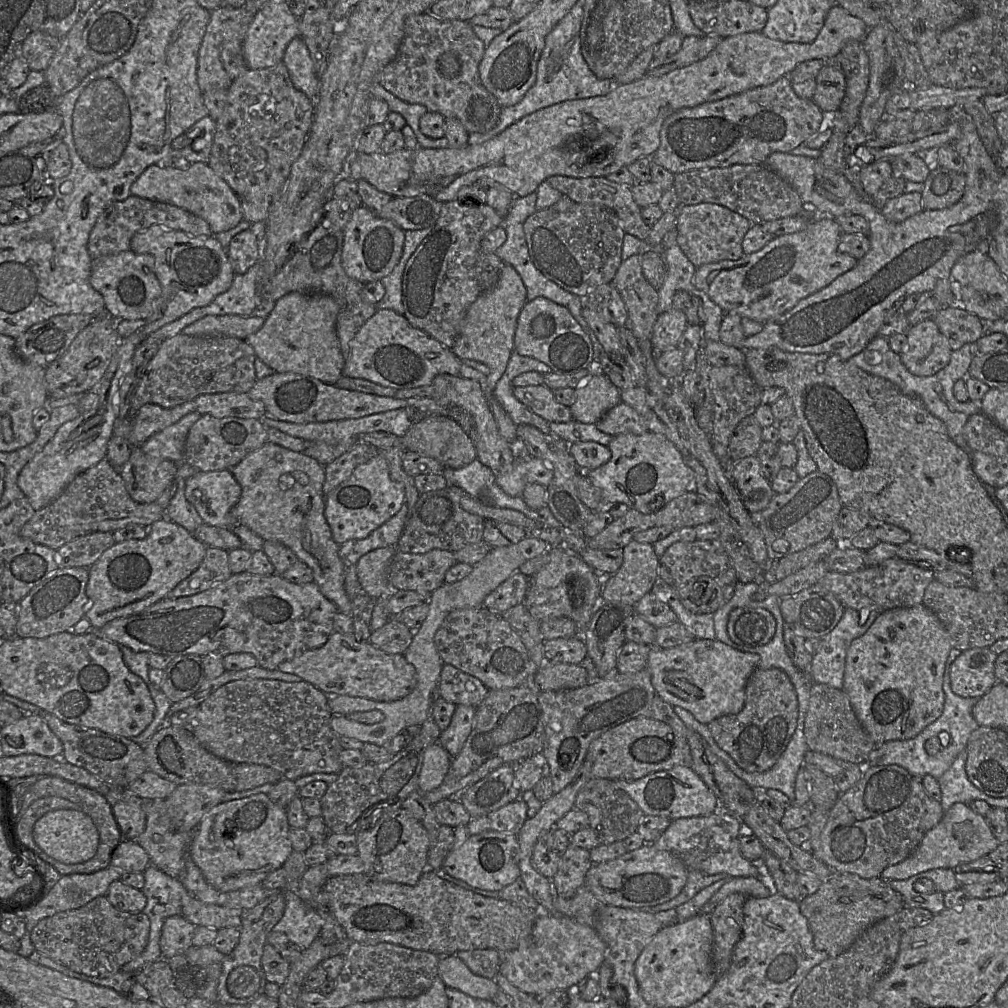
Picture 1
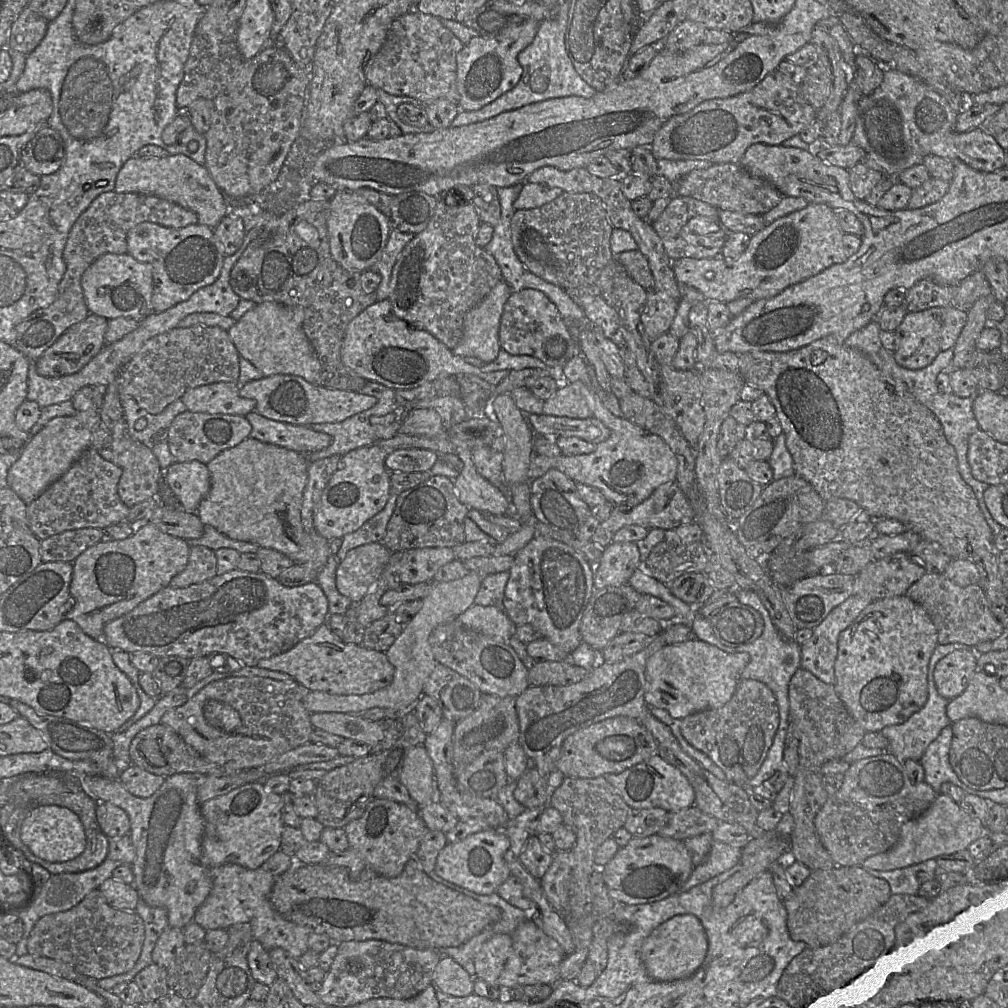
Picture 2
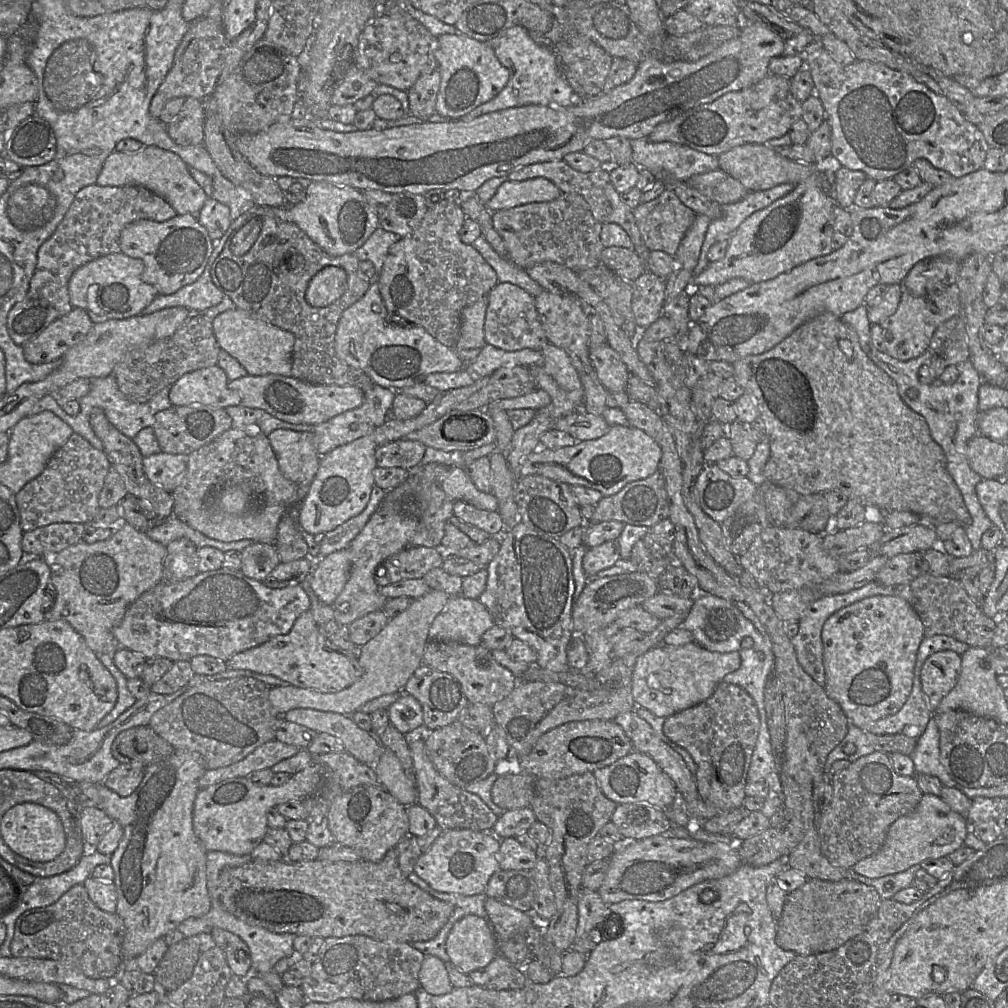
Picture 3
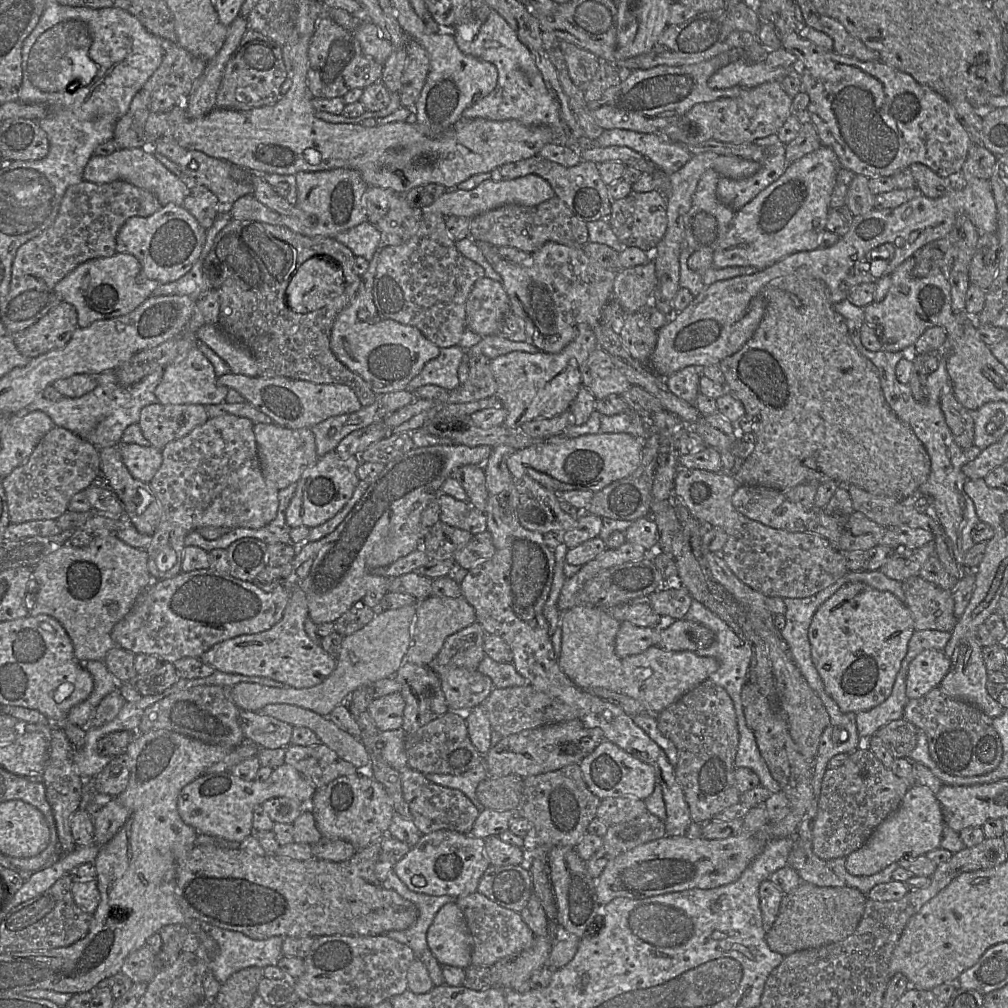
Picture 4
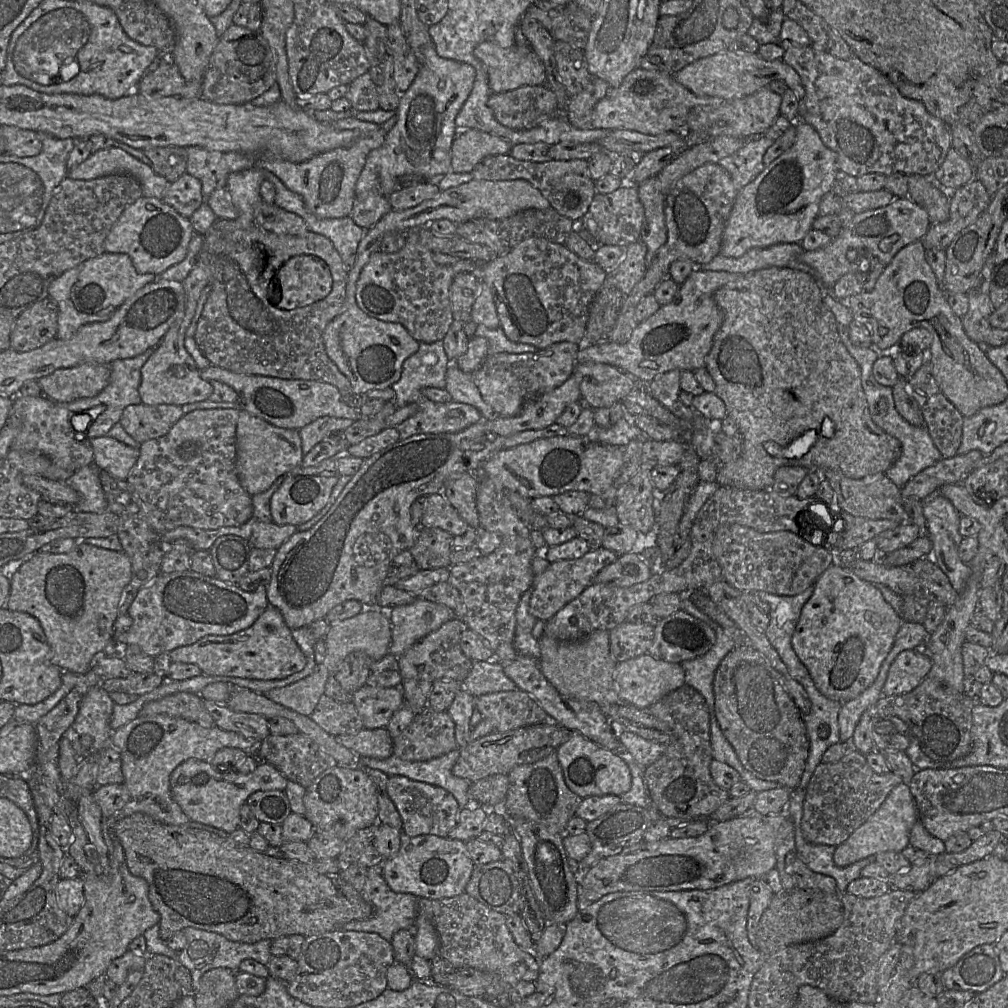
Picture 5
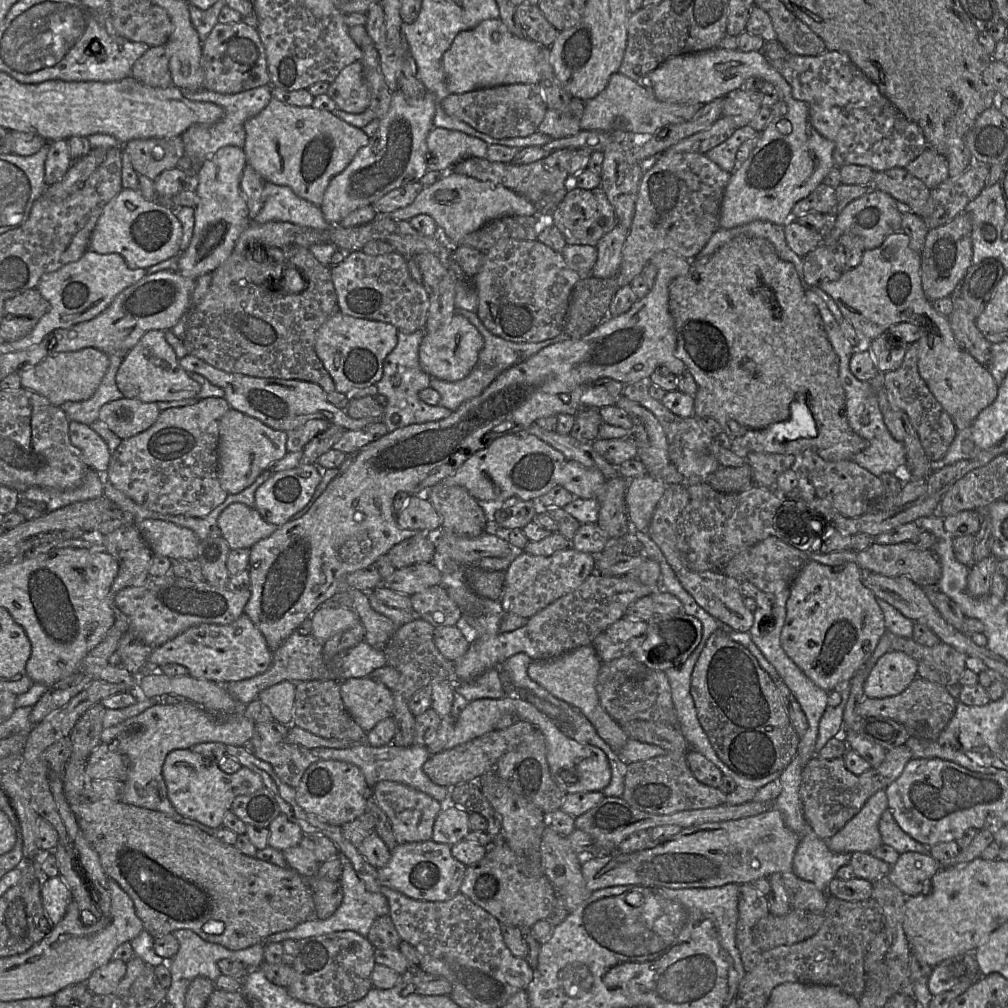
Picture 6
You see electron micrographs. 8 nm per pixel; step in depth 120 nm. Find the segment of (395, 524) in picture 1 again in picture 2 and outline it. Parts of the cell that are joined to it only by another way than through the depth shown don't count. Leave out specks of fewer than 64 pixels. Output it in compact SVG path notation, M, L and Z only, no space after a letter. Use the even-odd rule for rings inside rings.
M392 490L385 507L380 512L366 521L356 531L343 536L338 553L331 555L331 557L337 557L341 561L351 549L369 543L382 542L386 535L387 524L395 508L397 494Z

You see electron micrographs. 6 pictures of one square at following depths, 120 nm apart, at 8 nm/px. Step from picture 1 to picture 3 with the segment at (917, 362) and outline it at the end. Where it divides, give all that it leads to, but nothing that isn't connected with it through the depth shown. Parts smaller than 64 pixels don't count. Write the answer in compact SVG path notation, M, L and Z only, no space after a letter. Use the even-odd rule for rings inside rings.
M955 284L922 297L913 296L902 288L896 312L879 324L884 329L885 353L902 361L921 356L929 349L936 328L958 314L959 288Z

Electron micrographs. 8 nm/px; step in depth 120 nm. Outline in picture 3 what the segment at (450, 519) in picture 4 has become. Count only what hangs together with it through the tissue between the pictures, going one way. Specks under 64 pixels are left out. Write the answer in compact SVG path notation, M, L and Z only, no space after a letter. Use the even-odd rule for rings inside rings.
M454 501L453 514L460 520L484 530L493 537L505 532L505 524L498 511L481 510L466 502Z

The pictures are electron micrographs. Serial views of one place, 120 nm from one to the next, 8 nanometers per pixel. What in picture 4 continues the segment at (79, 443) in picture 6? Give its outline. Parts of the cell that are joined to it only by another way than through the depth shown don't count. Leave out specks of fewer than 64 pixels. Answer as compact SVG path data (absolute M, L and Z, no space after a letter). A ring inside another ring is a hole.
M121 441L117 445L130 474L137 480L149 483L161 466L161 450L153 446L140 446Z

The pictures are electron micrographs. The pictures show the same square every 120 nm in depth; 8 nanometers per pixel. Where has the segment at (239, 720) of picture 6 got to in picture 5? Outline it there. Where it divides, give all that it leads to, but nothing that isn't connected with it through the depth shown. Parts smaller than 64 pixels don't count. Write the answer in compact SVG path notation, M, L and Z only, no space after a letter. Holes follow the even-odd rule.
M166 714L138 716L111 734L109 746L120 752L123 784L130 794L130 800L113 820L140 812L165 824L186 825L191 820L171 794L170 776L173 770L188 759L209 762L222 748L237 748L252 753L258 742L236 732L226 731L216 726L203 727L198 723Z

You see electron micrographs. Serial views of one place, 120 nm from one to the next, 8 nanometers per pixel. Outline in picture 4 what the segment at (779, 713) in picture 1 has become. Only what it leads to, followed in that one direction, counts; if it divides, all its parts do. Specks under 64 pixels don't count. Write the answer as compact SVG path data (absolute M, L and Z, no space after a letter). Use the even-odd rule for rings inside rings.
M706 680L657 713L656 720L660 732L677 748L675 778L683 791L693 823L703 825L716 814L740 802L741 793L735 786L734 777L738 723L733 701L724 688Z

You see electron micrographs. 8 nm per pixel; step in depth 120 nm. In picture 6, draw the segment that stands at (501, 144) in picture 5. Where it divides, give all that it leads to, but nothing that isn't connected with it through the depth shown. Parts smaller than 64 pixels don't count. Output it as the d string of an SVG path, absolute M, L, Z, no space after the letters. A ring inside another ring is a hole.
M434 127L426 139L428 147L427 167L429 171L450 171L452 166L466 158L485 158L488 144L465 133Z

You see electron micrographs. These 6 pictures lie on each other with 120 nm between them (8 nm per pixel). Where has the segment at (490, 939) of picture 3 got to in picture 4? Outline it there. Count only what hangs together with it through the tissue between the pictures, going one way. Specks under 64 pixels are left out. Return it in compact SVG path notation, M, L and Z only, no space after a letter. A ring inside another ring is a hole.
M455 903L444 905L437 912L427 931L427 944L442 966L466 969L472 965L472 938Z

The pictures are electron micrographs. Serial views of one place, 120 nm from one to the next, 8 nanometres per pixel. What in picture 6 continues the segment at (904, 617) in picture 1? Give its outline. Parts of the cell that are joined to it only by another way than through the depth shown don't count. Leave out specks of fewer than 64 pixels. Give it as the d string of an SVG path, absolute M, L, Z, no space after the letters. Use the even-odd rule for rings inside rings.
M809 560L789 587L781 647L818 688L828 693L852 679L870 660L886 632L877 598L864 586L861 569L853 562L828 566Z

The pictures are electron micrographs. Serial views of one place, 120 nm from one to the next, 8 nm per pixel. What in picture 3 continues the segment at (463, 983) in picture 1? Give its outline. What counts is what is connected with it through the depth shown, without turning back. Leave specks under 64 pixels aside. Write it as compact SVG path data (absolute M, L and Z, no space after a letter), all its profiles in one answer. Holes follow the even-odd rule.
M426 955L422 962L419 983L420 988L431 995L445 995L454 989L444 962L430 955Z

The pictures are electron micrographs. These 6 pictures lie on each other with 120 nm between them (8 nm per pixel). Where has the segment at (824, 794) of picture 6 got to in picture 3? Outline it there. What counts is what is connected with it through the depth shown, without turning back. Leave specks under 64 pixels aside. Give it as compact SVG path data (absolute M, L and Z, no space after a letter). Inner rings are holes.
M874 751L850 762L849 766L830 775L833 786L833 798L819 819L817 832L820 848L829 861L846 870L852 869L860 860L876 853L884 844L889 827L901 816L912 812L920 802L923 792L914 777L896 773L889 754Z

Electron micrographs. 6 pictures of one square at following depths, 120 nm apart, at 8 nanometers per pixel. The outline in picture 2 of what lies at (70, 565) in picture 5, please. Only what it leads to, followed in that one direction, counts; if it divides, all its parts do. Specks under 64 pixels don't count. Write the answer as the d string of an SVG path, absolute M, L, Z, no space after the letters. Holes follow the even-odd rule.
M150 523L138 525L133 534L123 540L101 541L89 547L72 563L70 594L74 600L74 606L66 614L66 619L74 621L92 639L103 640L103 628L106 623L127 614L141 602L168 587L171 579L185 569L189 560L190 547L188 540L164 533Z

